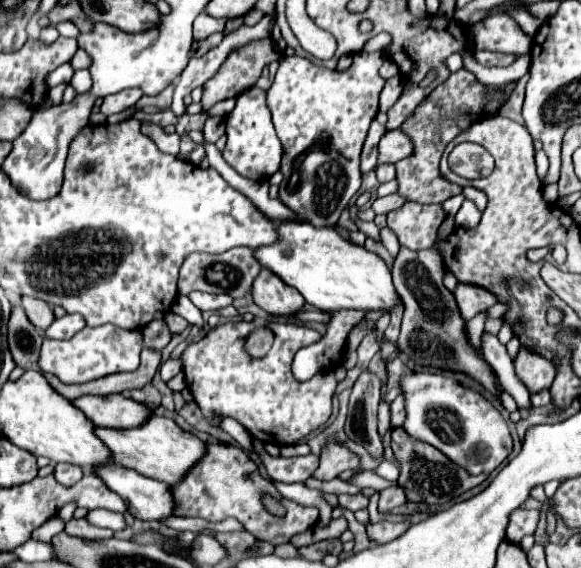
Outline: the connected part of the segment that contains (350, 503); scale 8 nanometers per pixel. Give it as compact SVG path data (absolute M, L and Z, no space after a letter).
M338 495L338 503L340 503L340 507L344 507L352 513L368 507L368 499L364 495Z

